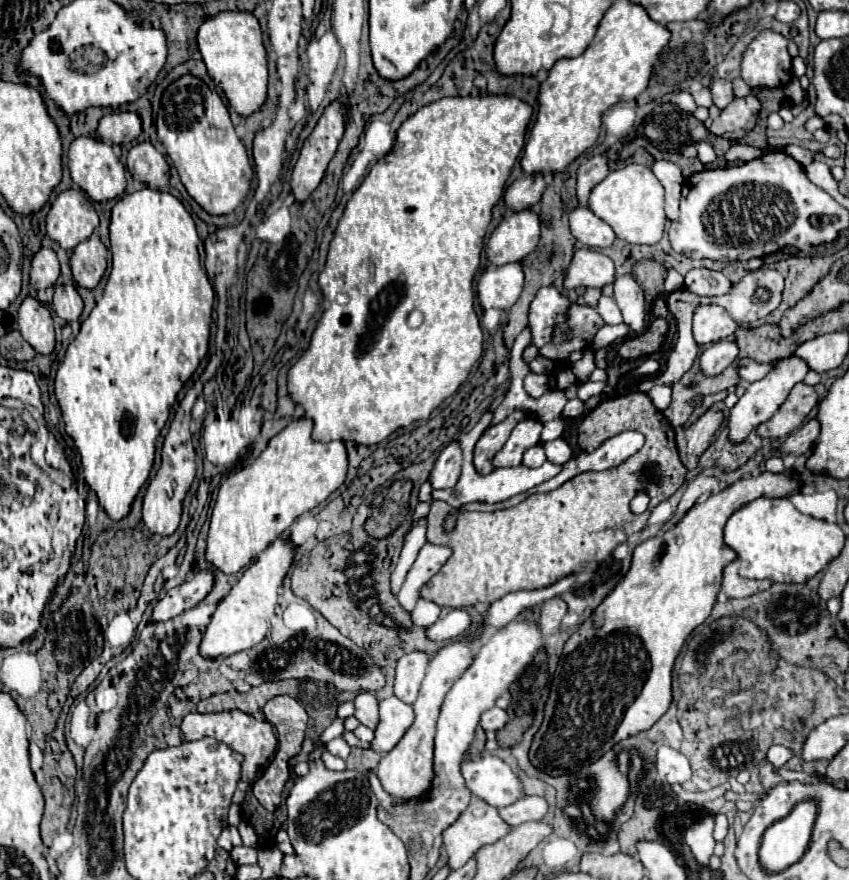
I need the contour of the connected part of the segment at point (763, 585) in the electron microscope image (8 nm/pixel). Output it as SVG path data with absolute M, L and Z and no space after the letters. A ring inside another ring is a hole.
M733 561L723 571L723 585L721 589L727 593L727 597L749 597L759 591L765 591L771 587L771 581L757 581L757 579L745 579L739 573L739 563Z

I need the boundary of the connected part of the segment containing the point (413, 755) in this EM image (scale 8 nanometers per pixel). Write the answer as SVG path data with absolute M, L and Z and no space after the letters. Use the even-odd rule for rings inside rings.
M471 637L469 641L451 641L447 647L437 651L437 655L431 659L427 675L421 683L419 697L413 703L413 709L417 715L415 723L409 727L405 737L395 745L395 749L385 753L379 761L377 777L383 785L383 789L391 795L395 805L405 803L405 801L427 801L427 797L429 797L429 789L431 789L431 781L433 781L433 737L435 737L439 711L441 711L443 699L445 699L447 691L451 689L451 685L463 675L465 667L469 667L469 663L473 661L473 651L471 651L473 641L475 641L475 637Z

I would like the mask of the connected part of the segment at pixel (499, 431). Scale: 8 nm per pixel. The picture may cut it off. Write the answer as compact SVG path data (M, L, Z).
M513 411L509 415L509 419L505 419L505 423L499 423L497 427L489 427L481 435L481 439L475 445L475 467L477 467L477 471L481 471L481 475L487 475L493 471L493 457L497 455L497 451L501 451L501 447L509 439L513 427L523 417L525 417L523 411Z

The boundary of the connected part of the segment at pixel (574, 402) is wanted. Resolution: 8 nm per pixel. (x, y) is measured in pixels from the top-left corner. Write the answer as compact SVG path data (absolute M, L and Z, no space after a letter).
M571 399L571 401L567 401L567 405L565 405L565 409L563 409L563 415L565 417L581 417L583 415L583 401L581 399Z

